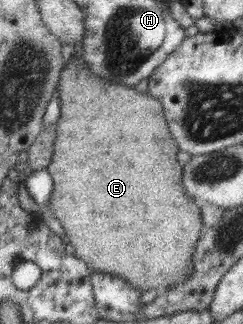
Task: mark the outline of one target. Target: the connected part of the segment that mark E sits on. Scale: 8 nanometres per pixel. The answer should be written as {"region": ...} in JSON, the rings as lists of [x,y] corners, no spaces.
{"region":[[[74,54],[61,69],[56,93],[59,99],[60,115],[54,124],[54,149],[46,168],[52,180],[51,195],[49,195],[46,206],[54,218],[60,222],[64,234],[74,248],[73,255],[81,259],[93,272],[115,275],[126,280],[130,285],[141,289],[142,292],[151,288],[160,291],[184,279],[189,271],[192,272],[192,248],[203,229],[199,209],[201,205],[195,202],[193,198],[189,198],[181,186],[182,165],[175,159],[175,154],[179,151],[178,146],[167,129],[159,100],[149,96],[147,92],[138,92],[129,85],[119,84],[97,76],[82,59],[82,56],[76,57]]]}

